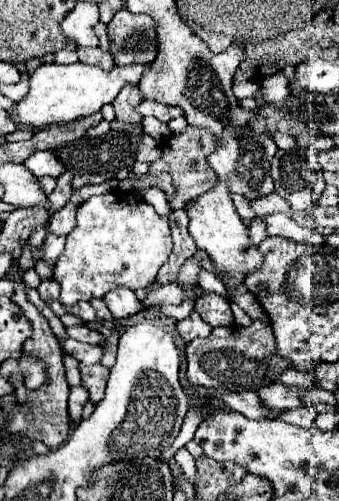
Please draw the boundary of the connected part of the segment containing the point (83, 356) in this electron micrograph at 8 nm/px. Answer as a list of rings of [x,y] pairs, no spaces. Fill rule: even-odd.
[[[59,338],[59,344],[65,350],[65,354],[77,358],[83,364],[97,364],[101,360],[101,354],[103,354],[99,346],[83,344],[83,342],[73,340],[73,338]]]

